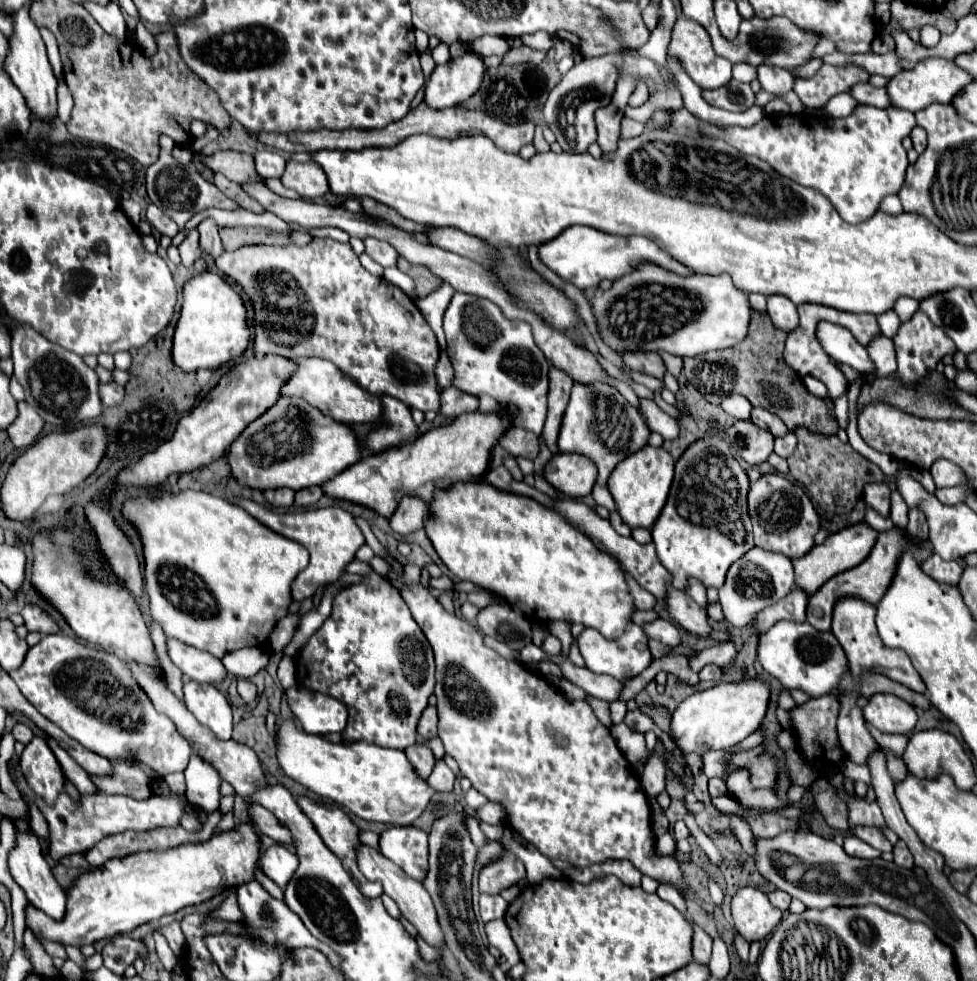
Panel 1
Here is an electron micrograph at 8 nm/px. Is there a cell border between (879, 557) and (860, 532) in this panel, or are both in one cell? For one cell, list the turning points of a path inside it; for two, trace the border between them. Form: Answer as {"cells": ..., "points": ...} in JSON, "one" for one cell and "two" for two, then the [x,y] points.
{"cells":"two","points":[[809,596],[818,591],[835,575],[860,565],[869,556],[878,532]]}

